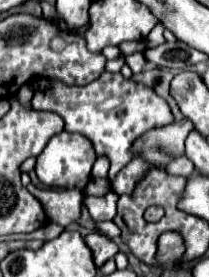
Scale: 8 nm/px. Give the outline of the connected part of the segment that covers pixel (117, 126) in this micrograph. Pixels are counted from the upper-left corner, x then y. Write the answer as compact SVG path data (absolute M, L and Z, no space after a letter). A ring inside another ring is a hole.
M102 72L100 78L86 86L66 86L62 82L52 82L48 92L34 94L32 108L52 110L60 114L66 122L64 130L84 134L92 142L98 156L106 154L110 158L110 182L126 166L126 162L130 162L132 156L128 148L138 136L142 136L148 128L164 126L174 120L166 100L160 98L152 88L134 80L126 80L122 74L112 72Z

